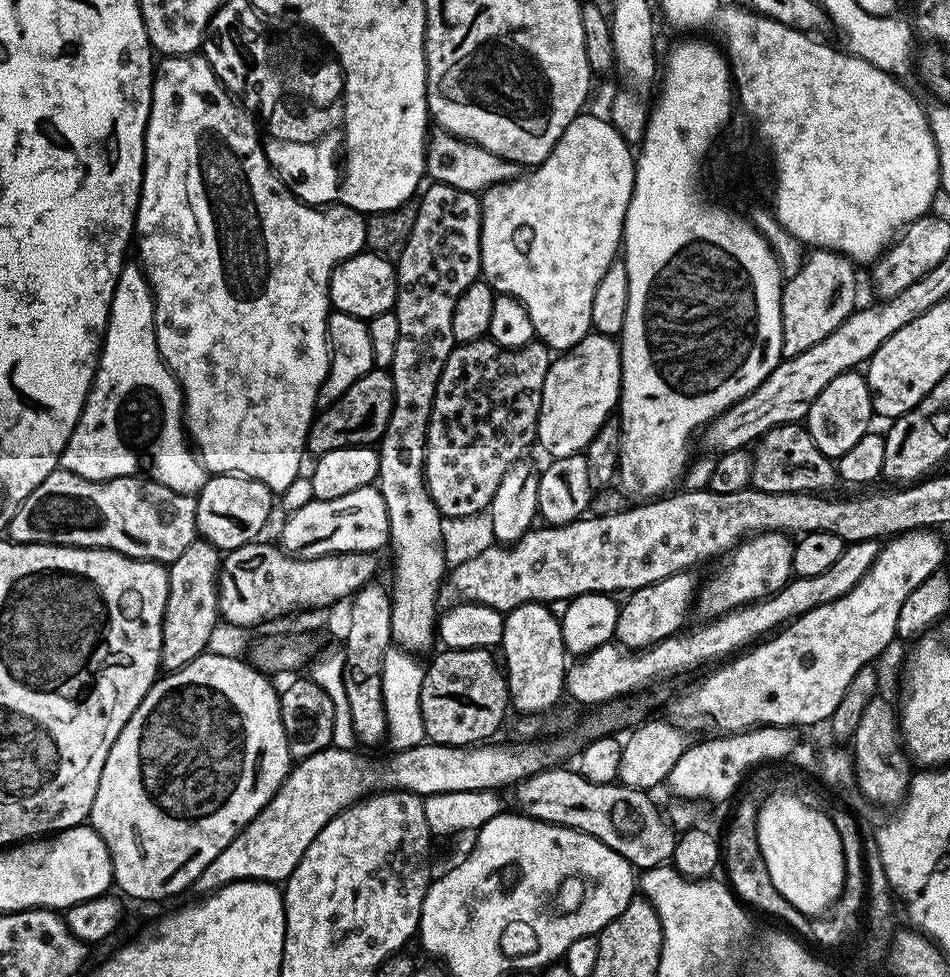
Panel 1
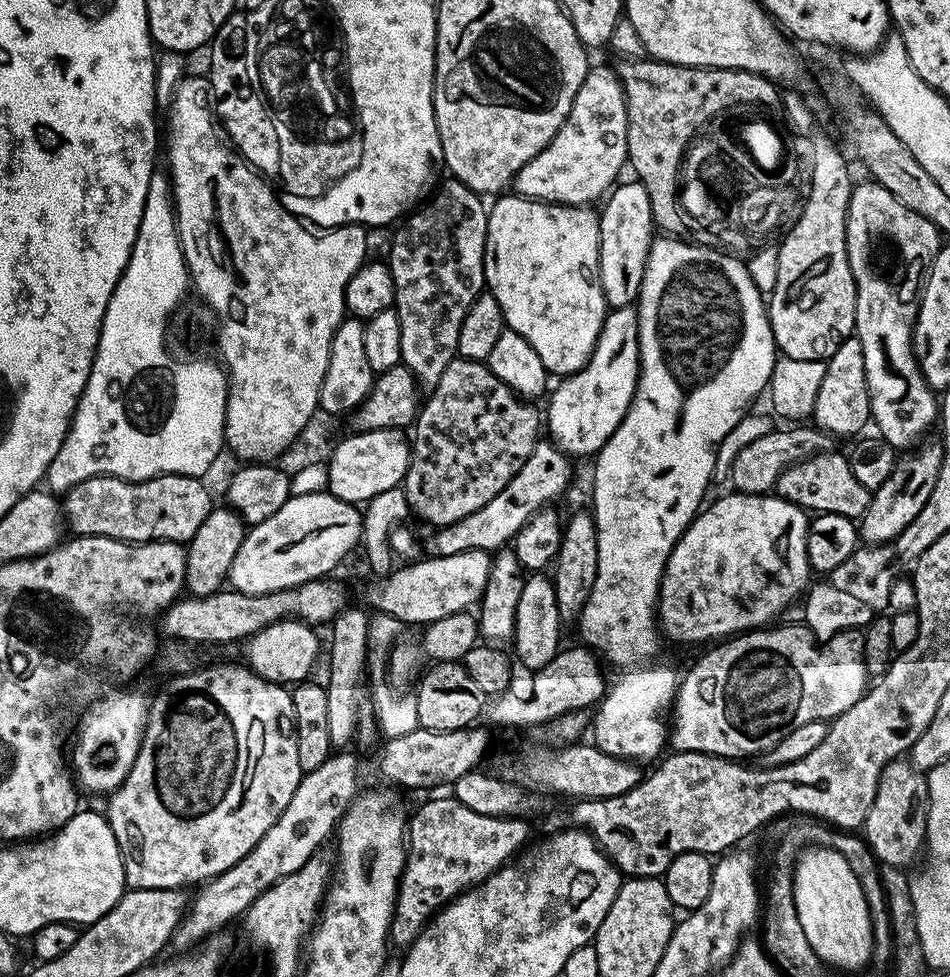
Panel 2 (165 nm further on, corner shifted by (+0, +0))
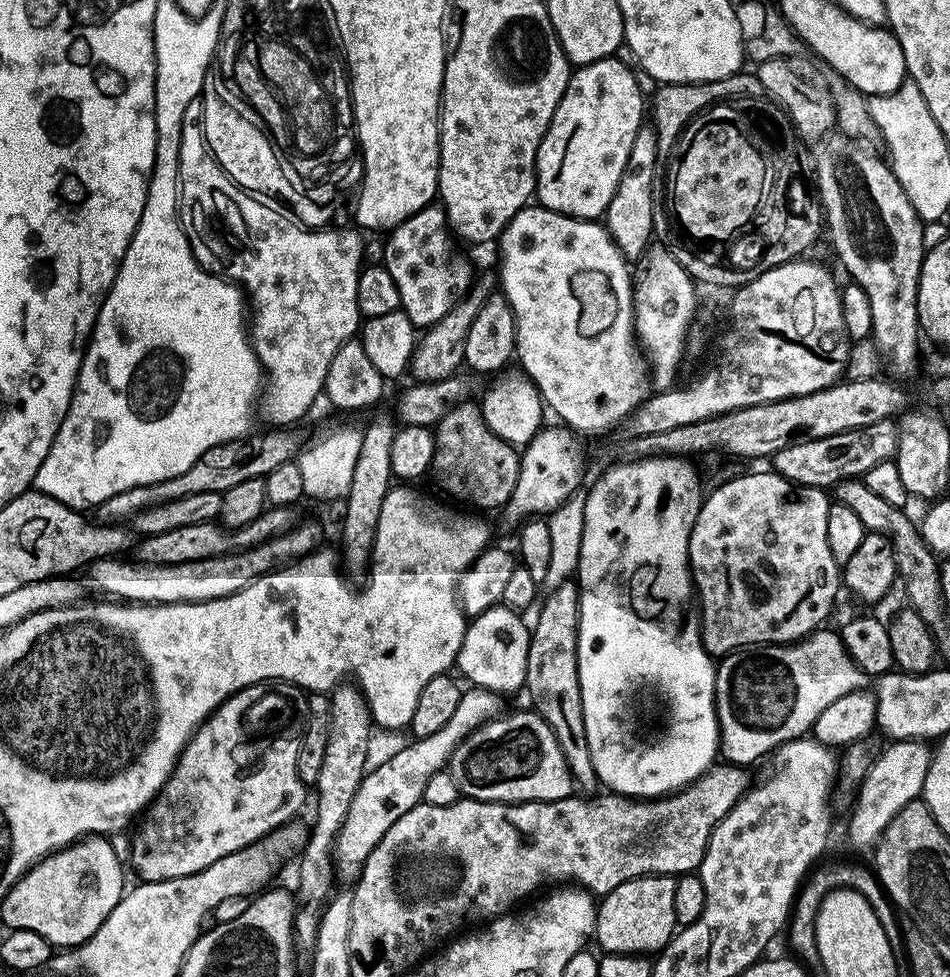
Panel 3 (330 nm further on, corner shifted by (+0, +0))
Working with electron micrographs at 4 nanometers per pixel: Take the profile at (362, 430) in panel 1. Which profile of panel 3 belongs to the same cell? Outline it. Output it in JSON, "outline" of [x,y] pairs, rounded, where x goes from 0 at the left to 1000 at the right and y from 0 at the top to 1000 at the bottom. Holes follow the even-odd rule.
{"outline":[[[514,278],[507,279],[506,282],[504,279],[498,286],[493,300],[476,314],[474,321],[463,325],[439,347],[432,374],[432,385],[435,390],[444,393],[460,393],[485,380],[491,362],[491,346],[495,343],[495,334],[499,330],[499,325],[503,325],[503,317],[507,317],[512,305],[516,305],[523,295],[524,287],[519,279],[518,282]]]}

